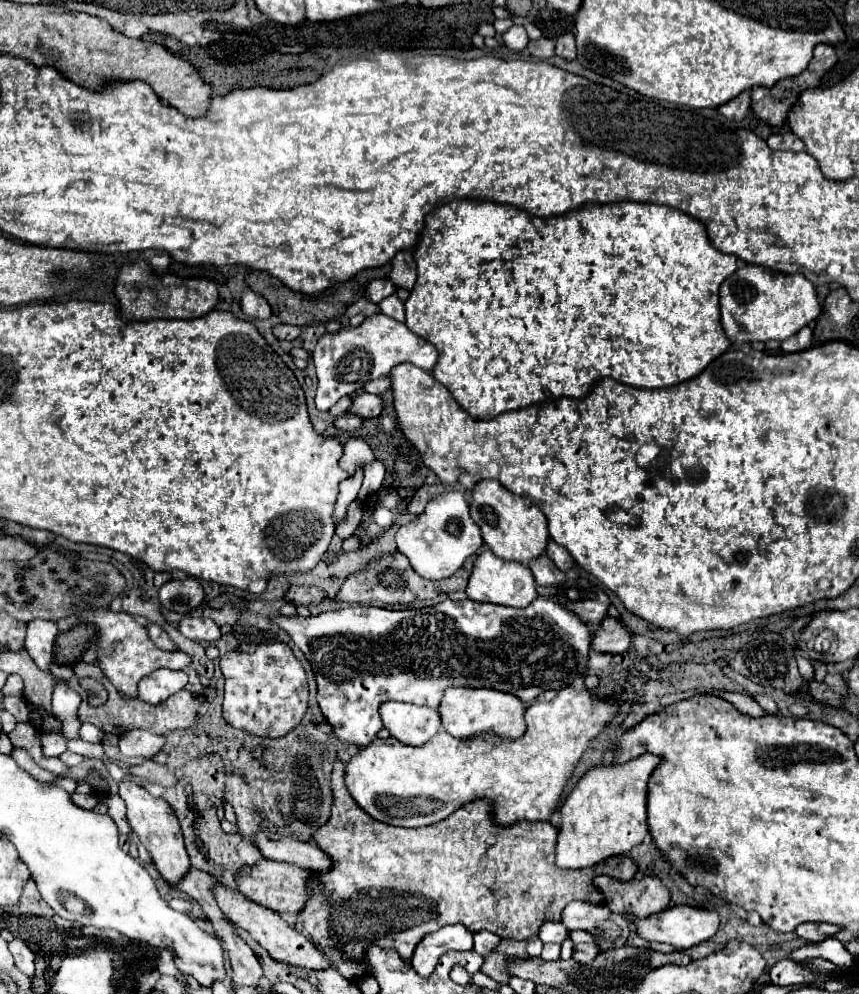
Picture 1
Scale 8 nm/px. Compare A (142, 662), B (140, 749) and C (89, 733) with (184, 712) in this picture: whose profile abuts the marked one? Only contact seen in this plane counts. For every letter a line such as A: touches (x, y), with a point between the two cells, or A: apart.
A: touches (111, 682)
B: touches (143, 729)
C: touches (95, 725)

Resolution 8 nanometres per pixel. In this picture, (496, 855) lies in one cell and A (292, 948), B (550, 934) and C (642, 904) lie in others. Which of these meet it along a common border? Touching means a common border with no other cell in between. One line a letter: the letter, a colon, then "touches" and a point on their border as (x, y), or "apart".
A: touches (315, 944)
B: touches (544, 923)
C: touches (600, 888)

